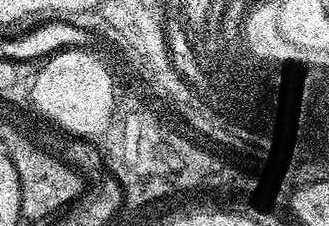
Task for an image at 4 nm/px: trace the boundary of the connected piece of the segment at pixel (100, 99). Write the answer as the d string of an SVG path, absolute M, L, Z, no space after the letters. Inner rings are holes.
M69 47L60 52L46 57L38 65L39 80L35 85L36 99L33 103L34 110L40 112L47 120L52 120L59 128L64 128L72 137L77 138L81 132L94 132L97 126L104 126L107 116L110 116L111 85L108 79L111 68L103 65L86 47Z

